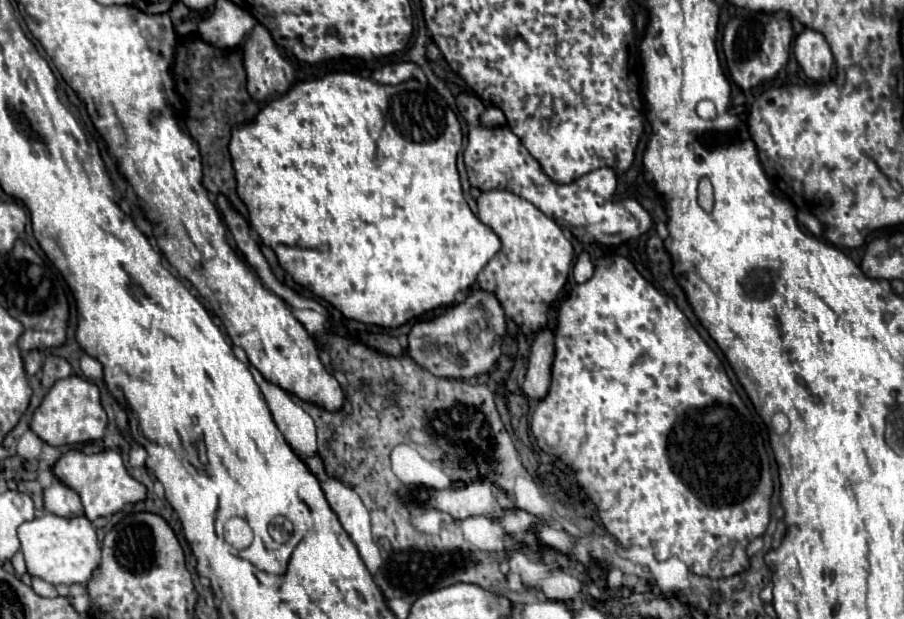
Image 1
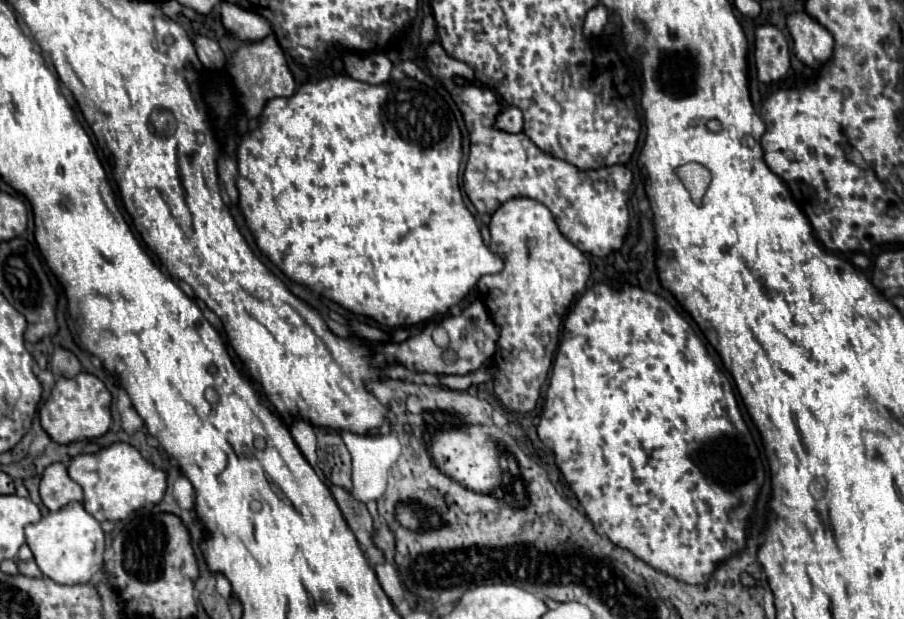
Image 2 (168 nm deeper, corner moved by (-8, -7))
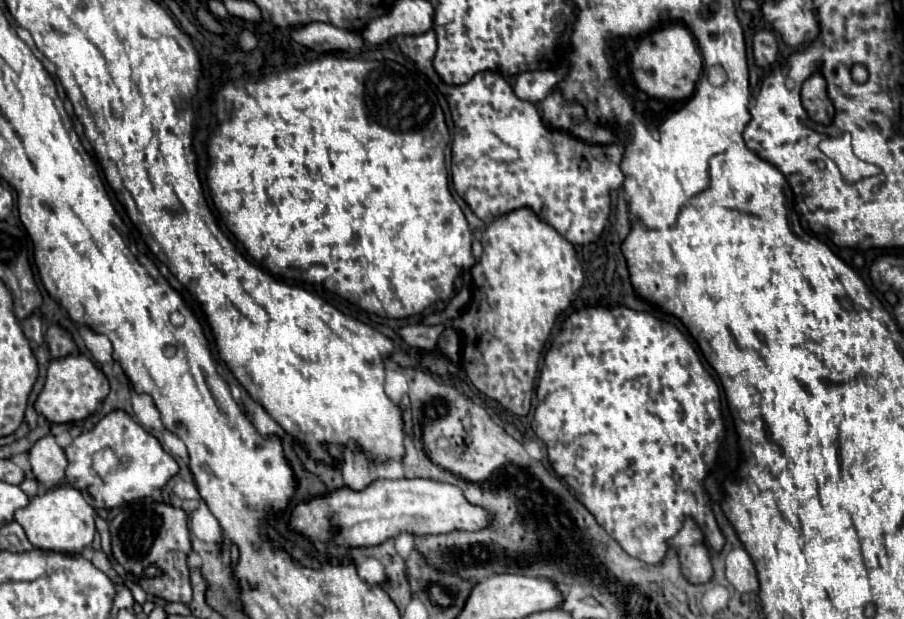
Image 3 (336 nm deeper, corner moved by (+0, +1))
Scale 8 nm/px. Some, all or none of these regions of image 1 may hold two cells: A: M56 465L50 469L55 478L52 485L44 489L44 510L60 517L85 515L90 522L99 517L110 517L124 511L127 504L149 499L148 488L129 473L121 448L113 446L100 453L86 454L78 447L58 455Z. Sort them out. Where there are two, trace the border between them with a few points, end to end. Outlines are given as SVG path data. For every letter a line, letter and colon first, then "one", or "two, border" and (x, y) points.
A: two, border (55, 478), (69, 486), (79, 496), (83, 513)

